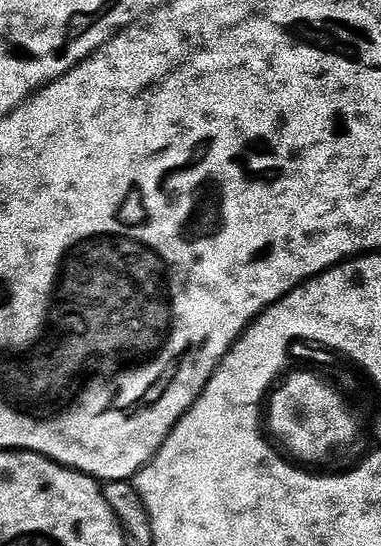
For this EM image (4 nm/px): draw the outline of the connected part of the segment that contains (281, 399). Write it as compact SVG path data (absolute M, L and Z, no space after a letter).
M294 370L271 391L267 399L266 426L270 434L272 429L271 437L277 443L280 441L293 459L301 458L296 459L301 463L332 462L335 458L355 459L364 446L364 430L347 396L312 370Z

